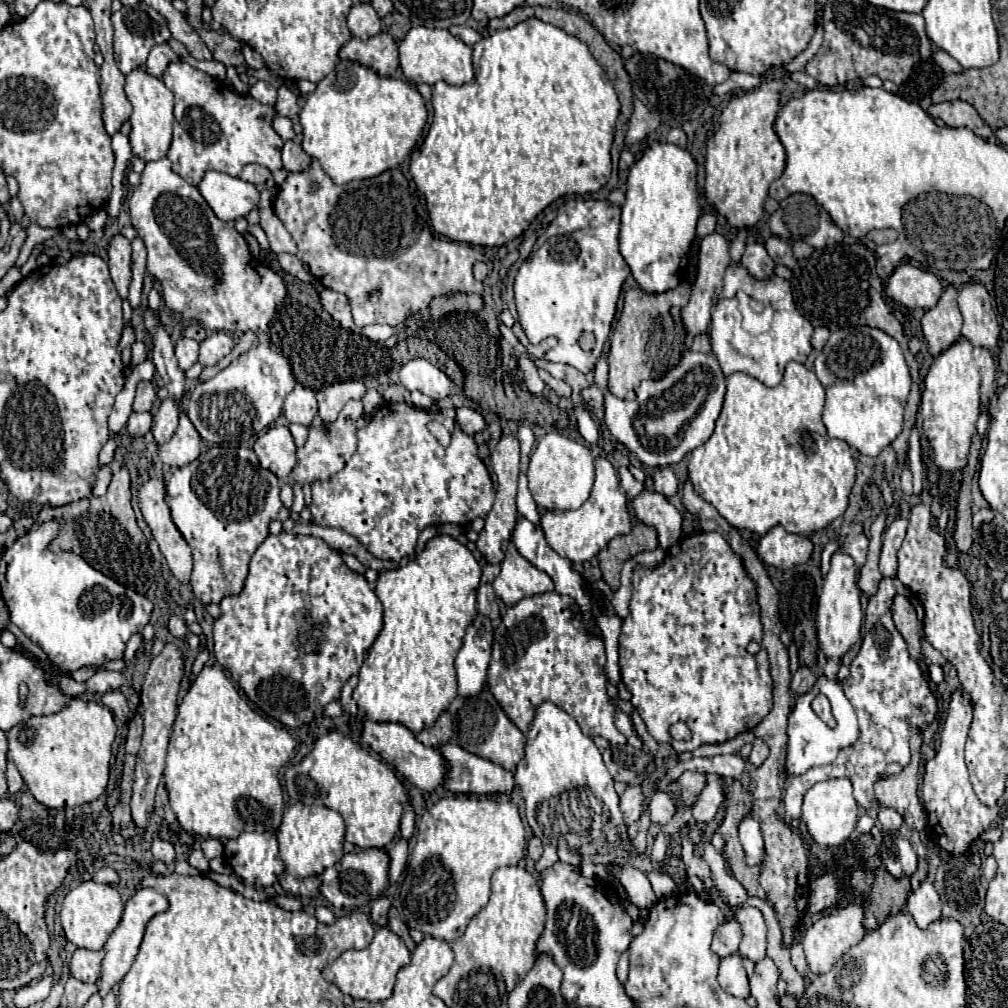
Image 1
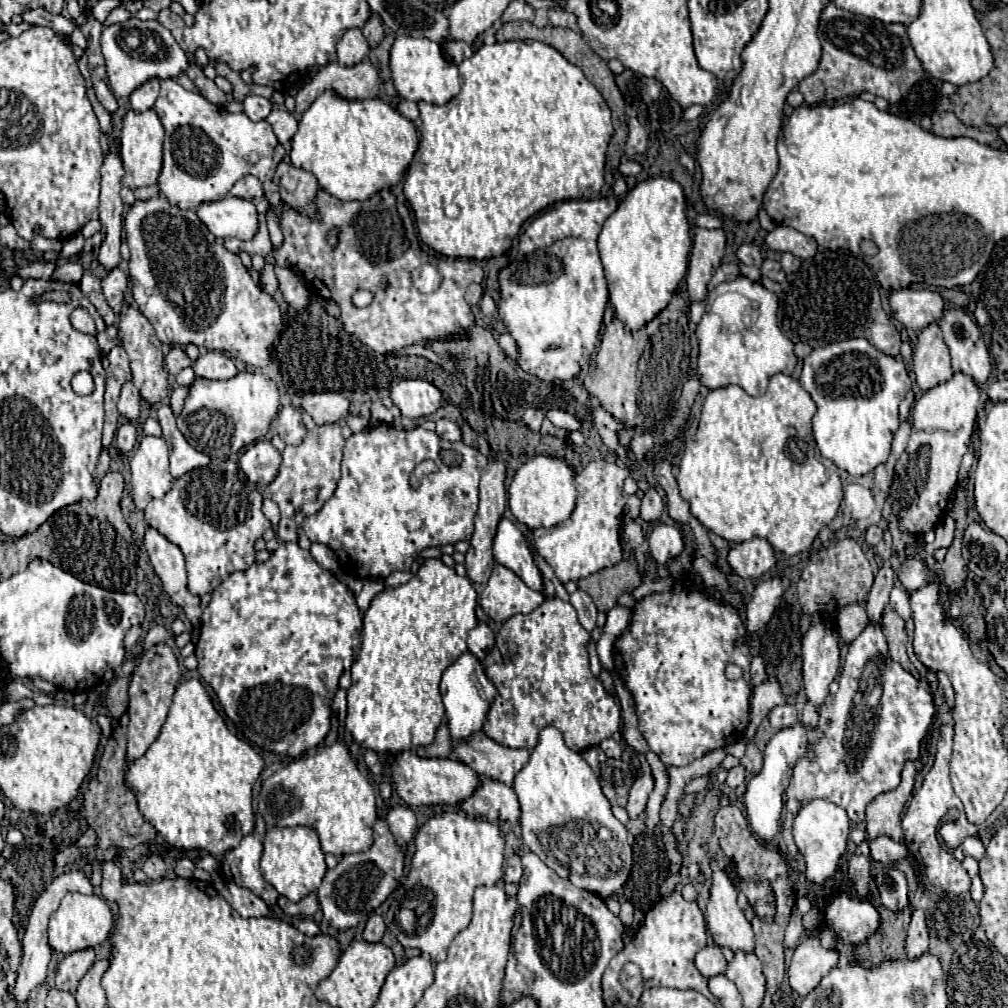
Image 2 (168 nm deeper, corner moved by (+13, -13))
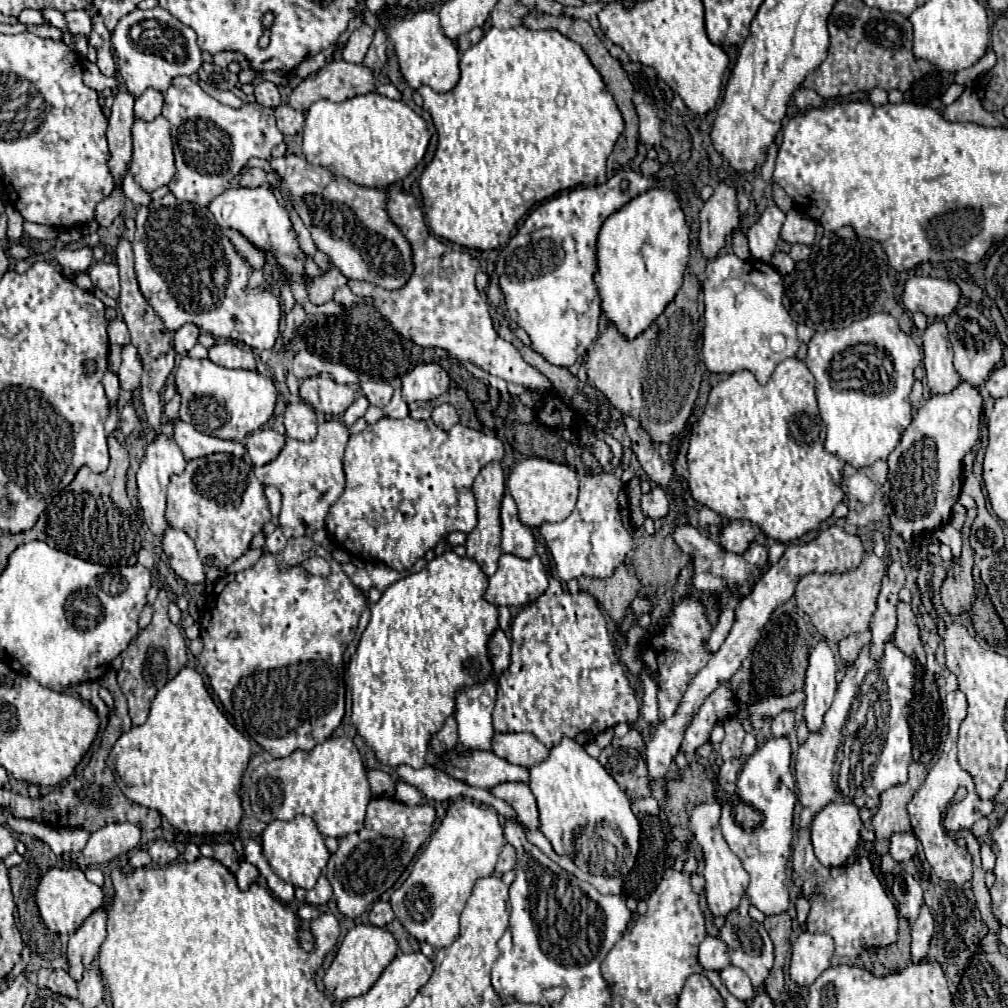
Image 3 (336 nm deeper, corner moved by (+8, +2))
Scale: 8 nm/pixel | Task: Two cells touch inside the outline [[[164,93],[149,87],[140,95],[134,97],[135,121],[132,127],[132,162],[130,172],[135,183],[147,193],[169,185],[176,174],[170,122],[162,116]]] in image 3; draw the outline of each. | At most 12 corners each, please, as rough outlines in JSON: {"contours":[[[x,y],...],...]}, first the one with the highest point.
{"contours":[[[149,87],[134,97],[134,113],[143,120],[162,115],[164,93]],[[135,118],[130,172],[147,193],[171,183],[170,122]]]}

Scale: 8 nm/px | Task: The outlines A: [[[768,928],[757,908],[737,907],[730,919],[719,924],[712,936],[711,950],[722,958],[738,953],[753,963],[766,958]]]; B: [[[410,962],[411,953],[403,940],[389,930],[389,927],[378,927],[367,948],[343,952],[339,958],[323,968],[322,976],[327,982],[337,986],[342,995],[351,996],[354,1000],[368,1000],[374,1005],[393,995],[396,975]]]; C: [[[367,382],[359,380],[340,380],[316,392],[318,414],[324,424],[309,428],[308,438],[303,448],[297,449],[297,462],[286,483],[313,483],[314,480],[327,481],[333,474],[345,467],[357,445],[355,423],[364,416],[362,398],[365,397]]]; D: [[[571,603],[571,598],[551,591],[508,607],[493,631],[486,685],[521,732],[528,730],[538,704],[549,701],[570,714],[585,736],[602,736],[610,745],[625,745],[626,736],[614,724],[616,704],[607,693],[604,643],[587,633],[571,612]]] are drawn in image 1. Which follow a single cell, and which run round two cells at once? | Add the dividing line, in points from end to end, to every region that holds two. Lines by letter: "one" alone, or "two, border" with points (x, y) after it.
A: two, border (734, 916), (741, 930), (741, 938), (737, 946), (738, 952)
B: one
C: two, border (361, 401), (359, 399), (349, 400), (332, 422), (324, 423)
D: one

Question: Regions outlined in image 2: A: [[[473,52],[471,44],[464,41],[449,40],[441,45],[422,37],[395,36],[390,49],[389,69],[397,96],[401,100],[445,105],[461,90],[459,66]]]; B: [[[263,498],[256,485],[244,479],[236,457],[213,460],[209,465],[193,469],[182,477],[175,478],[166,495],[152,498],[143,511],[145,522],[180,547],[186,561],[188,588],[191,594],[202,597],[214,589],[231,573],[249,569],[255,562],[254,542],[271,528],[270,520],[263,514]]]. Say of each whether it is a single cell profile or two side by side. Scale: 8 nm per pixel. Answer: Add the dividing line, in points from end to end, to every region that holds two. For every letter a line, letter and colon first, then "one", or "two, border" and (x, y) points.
A: two, border (442, 45), (444, 55), (458, 66)
B: one

